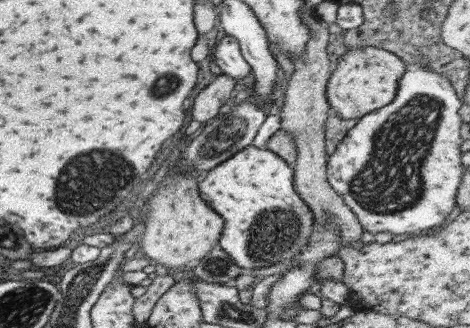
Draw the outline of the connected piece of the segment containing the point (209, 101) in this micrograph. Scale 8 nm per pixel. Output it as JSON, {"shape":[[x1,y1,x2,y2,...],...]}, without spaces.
{"shape":[[221,73,213,77,211,82,194,97,191,119,206,123,209,119,217,116,218,109,230,102,228,97,230,97,234,85,236,85,236,80,230,76]]}

